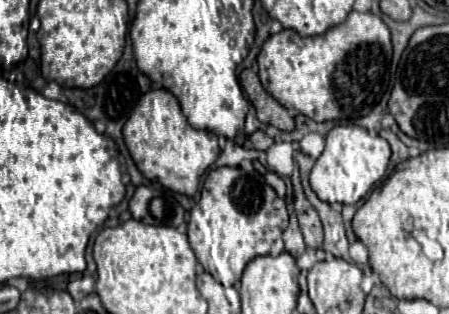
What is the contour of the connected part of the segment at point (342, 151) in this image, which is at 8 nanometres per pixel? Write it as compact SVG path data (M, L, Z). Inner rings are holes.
M354 123L337 124L327 133L325 149L311 169L311 189L325 203L357 203L385 175L389 157L391 149L383 137L371 135L367 129Z

